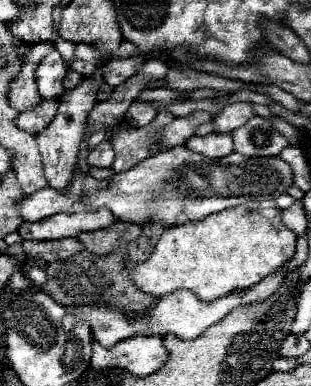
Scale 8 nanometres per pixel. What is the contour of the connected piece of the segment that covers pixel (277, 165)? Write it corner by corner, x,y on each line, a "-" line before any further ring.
177,146
143,160
137,164
137,168
119,172
109,180
95,180
77,170
73,176
73,192
69,192
69,196
61,196
61,192
49,192
49,188
43,188
31,196
25,196
17,206
17,212
23,220
37,222
57,212
69,210
69,206
81,200
89,208
109,208
123,222
145,224
151,220
179,226
227,208
237,208
251,200
267,200
267,196
277,198
285,194
291,184
293,170
279,156
247,158
235,152
221,160
213,160
205,158
203,154
195,154
185,146

